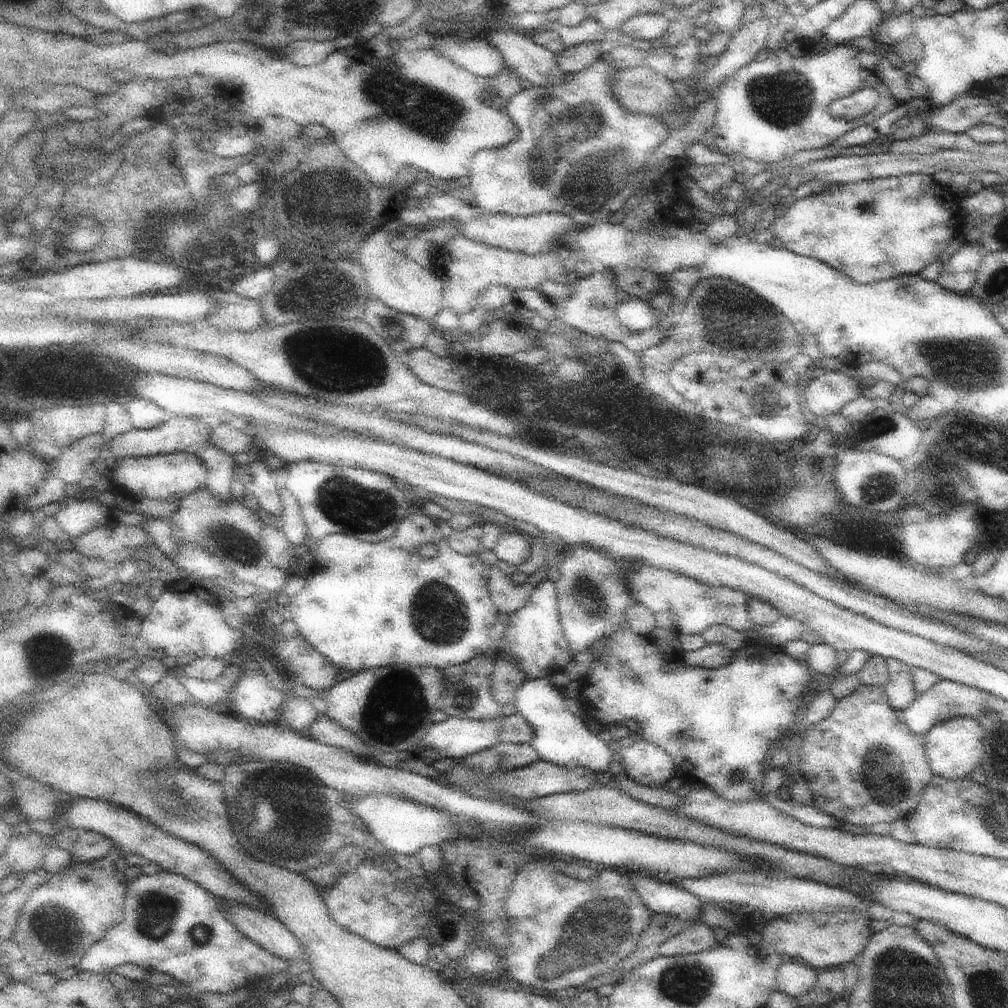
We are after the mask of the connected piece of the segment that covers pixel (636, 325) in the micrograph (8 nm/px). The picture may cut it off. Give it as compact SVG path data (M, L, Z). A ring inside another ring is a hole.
M630 297L618 304L618 320L625 328L640 333L660 323L649 304L637 297Z

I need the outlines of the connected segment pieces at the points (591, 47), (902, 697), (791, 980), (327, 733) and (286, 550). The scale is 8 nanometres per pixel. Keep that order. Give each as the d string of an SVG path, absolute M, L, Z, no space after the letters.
M586 42L560 52L556 56L556 60L558 60L562 72L566 72L569 76L575 76L590 68L592 64L596 63L596 60L601 59L604 50L600 50L600 45Z
M894 658L886 659L889 671L889 682L886 688L891 706L900 713L917 698L914 680L910 673L910 667L904 662Z
M791 962L778 966L778 988L779 991L792 996L793 998L800 998L806 992L810 992L810 988L816 984L819 974L816 973L809 966L801 966Z
M319 714L311 726L307 728L306 733L314 741L347 748L355 755L369 759L368 750L370 748L367 744L364 744L364 741L360 740L360 737L354 735L353 732L328 718L328 715Z
M264 525L262 529L265 549L271 563L279 569L288 572L297 557L296 547L288 540L281 528Z

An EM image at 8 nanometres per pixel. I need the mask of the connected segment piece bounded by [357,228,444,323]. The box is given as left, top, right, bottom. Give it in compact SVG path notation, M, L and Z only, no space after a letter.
M378 228L378 232L368 236L368 240L358 252L357 263L361 264L365 272L372 295L378 297L386 306L432 323L444 308L441 278L404 252L392 248L388 232L384 228Z

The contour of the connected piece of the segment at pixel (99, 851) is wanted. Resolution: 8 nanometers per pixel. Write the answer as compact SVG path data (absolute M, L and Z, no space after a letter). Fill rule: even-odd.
M77 828L76 832L78 838L71 854L80 863L94 862L108 856L115 845L108 837L102 836L99 832L83 828Z

